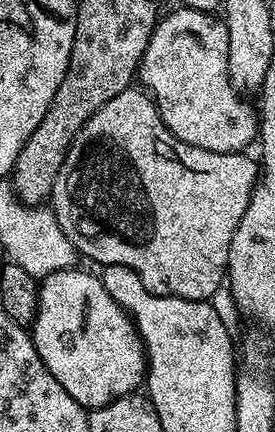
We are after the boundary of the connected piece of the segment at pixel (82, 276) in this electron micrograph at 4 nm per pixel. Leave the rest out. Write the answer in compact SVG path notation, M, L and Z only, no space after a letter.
M79 269L57 271L45 276L38 288L38 312L32 324L32 334L36 353L40 353L40 361L68 389L68 393L81 407L93 409L103 407L120 397L137 392L143 386L146 377L146 349L134 320L127 315L114 296L104 289L101 278L97 274L89 275Z

